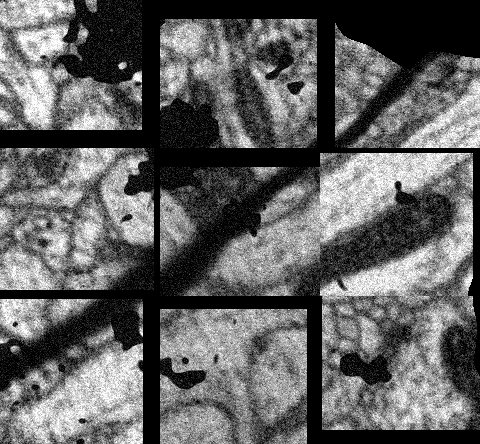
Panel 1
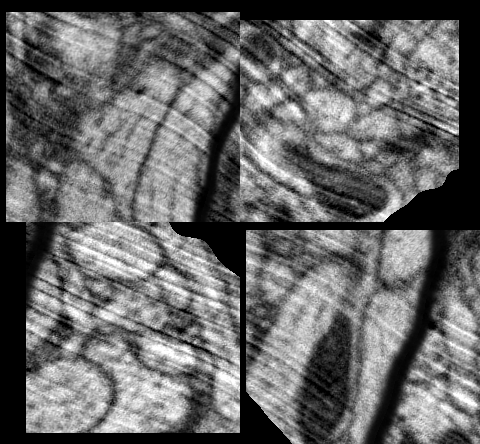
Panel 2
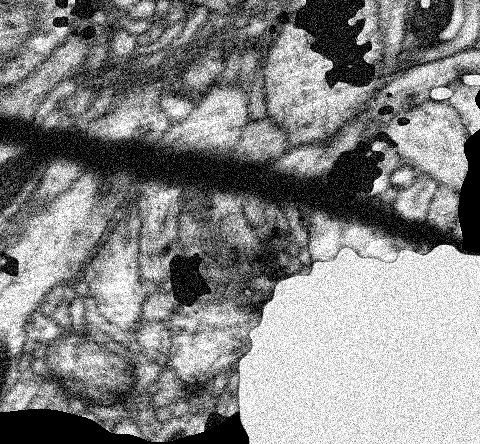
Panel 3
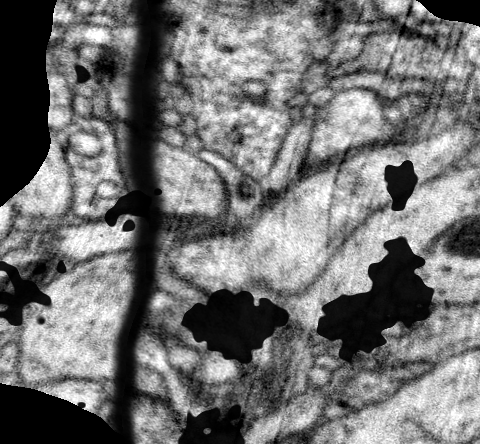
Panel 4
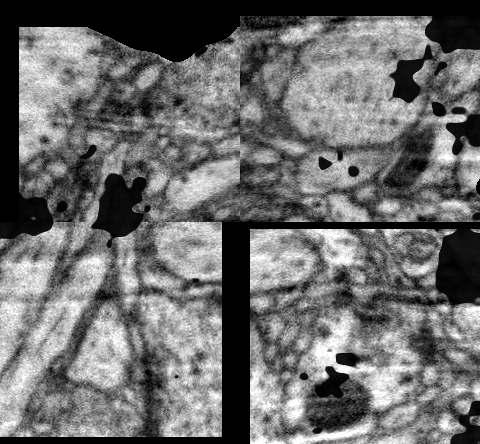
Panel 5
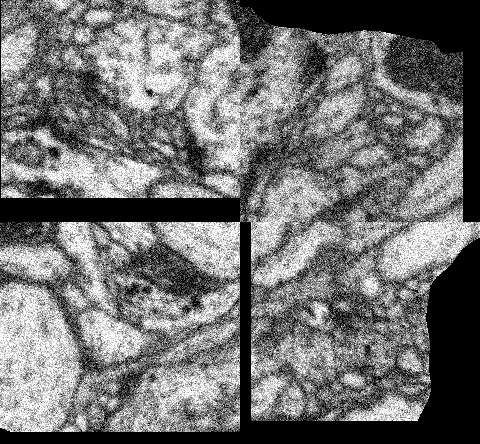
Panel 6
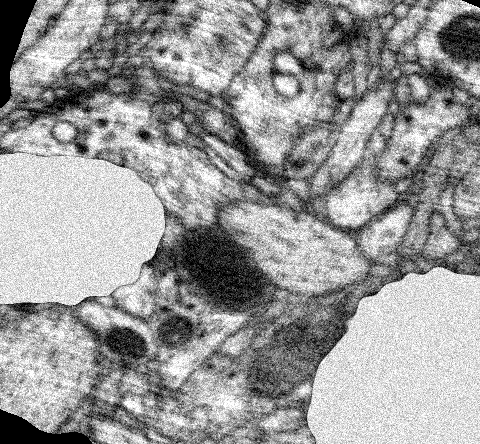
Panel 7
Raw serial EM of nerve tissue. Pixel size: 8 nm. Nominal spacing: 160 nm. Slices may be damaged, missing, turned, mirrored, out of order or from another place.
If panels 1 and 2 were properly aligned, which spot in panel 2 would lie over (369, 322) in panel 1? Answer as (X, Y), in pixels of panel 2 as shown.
(277, 249)

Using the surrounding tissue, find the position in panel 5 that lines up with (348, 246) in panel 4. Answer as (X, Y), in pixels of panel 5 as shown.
(66, 256)

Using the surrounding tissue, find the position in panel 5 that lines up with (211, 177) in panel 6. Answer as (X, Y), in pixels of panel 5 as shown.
(194, 292)

